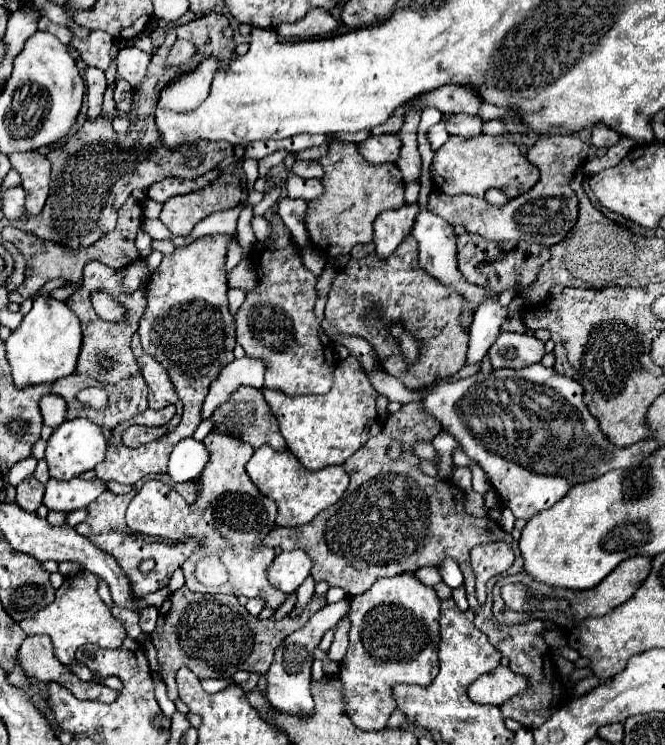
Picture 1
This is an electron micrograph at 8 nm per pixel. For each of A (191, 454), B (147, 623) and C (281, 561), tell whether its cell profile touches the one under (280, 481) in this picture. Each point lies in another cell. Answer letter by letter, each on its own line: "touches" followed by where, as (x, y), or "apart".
A: apart
B: apart
C: apart

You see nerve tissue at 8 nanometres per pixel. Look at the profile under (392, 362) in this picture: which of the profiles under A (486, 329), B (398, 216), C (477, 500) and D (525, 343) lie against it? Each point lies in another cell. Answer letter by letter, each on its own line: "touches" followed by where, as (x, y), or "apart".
A: touches (467, 348)
B: touches (394, 251)
C: apart
D: apart

